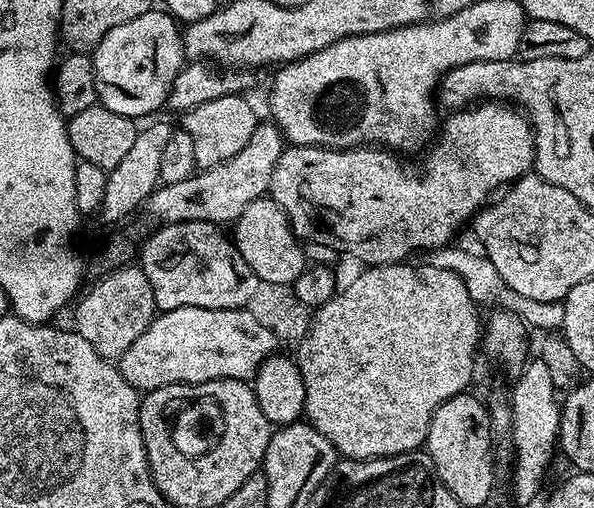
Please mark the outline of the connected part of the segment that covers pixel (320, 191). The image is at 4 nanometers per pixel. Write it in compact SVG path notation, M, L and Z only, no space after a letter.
M479 102L452 111L448 115L451 117L438 125L420 172L406 168L394 151L382 146L318 148L297 144L284 147L277 166L273 166L270 199L281 206L300 241L333 246L333 250L346 255L348 252L363 266L397 264L406 261L410 252L419 252L422 248L446 248L454 241L451 239L458 234L459 227L466 220L468 223L500 189L514 184L535 167L535 132L530 119L522 111L514 112L511 108L514 107L507 102Z

